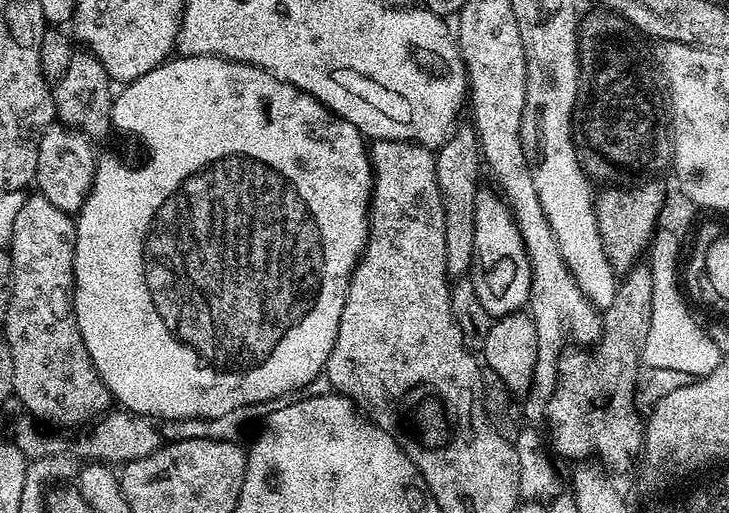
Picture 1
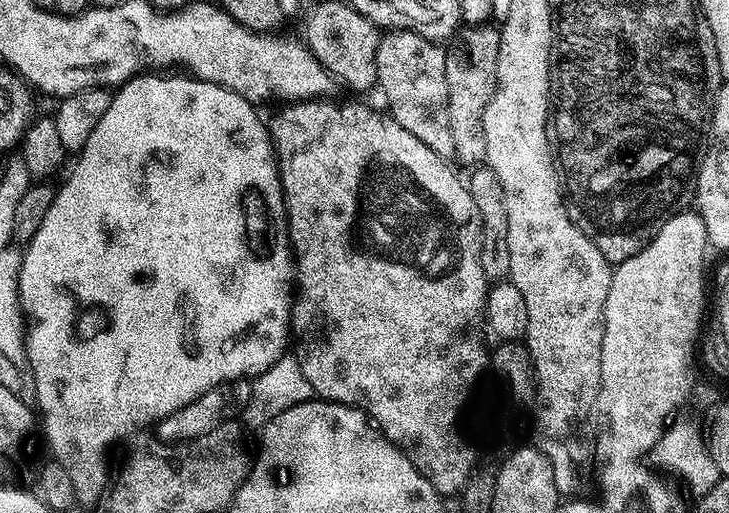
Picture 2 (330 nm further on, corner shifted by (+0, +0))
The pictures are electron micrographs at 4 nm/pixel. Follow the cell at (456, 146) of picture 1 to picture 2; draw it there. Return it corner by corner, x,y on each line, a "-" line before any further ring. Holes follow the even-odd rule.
480,22
475,26
464,26
459,29
458,37
460,36
460,41
457,42
453,48
449,47
447,49
448,57
446,58
446,90
448,91
448,125
450,126
450,138
452,139
452,150
455,156
455,159
460,159
462,163
468,164
467,166
480,166
485,163
484,155
486,154
486,134
484,133
484,115
486,114
486,106
490,106
490,98
496,93
496,63
498,62
498,46
500,45
500,30
499,27
493,26
491,28
488,25
488,22

